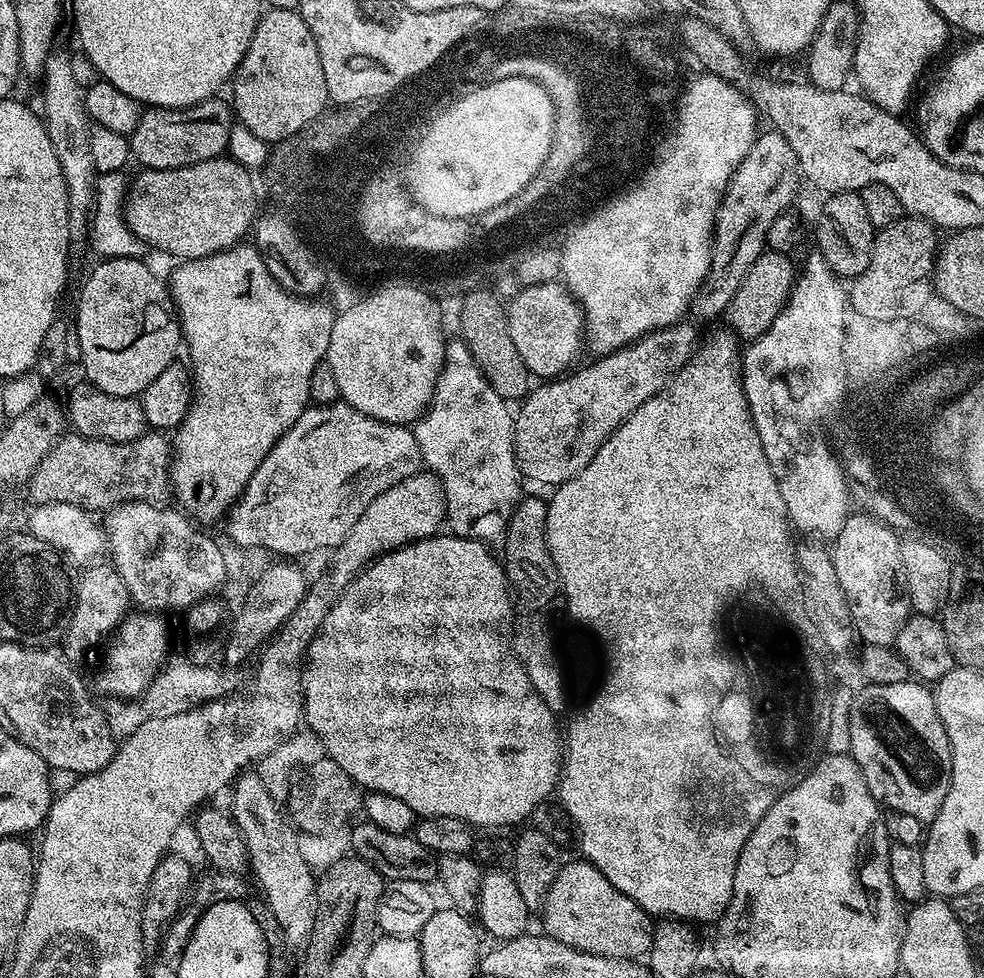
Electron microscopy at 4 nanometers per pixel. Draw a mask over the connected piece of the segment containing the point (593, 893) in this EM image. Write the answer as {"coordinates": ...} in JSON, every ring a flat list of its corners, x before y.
{"coordinates":[[583,858,561,867,548,887,544,902,543,931,558,942,566,942,566,946,619,960,639,961,652,951,653,917,634,898,622,894,602,870]]}

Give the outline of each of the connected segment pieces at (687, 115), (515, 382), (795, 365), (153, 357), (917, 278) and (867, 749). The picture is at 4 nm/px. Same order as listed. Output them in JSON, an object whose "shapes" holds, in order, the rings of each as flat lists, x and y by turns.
{"shapes":[[[699,82,684,102,684,129,680,131,681,145,674,148,674,158,667,163,663,163,657,171,652,172,644,182,644,188,630,196,625,196,619,203,612,204,612,207,605,208,595,219,589,220,588,224,576,232,575,237,567,244,567,255,564,258,564,267,568,275,569,283,566,286,568,291,575,296,586,319,586,332,596,343,597,353,607,354,614,352,618,348,623,348,626,344,631,344,634,340,639,340,647,332,653,332,659,328,668,328,671,324,681,323,683,312,689,311,692,303,692,296,700,284,706,278,710,270,712,261,712,233,716,226,716,212,720,208,720,199,724,197,724,192,728,188,728,180,734,174,736,167,746,158,750,146,755,142,758,135,756,128,756,116,753,105,746,99,745,93,734,85,721,82]],[[472,296,467,302,467,307,464,308,464,330,465,336,468,336,465,346,470,350,474,362,478,362,494,394,509,402,523,401,530,391,530,383,528,384,530,373,526,362,522,362,522,354,518,354,514,346,514,338,510,338,507,312,501,314,496,300,492,300,491,296]],[[813,250,804,260,804,269,801,272,799,269,792,292,778,318,774,318,768,329,742,352,742,383,746,402,758,430,758,438,762,438,766,462,770,462,770,470,774,470,778,490,782,490,782,502,786,502,789,521,797,529,800,527,827,538,835,538,838,530,846,526,846,518,854,508,852,496,844,500,844,494,850,490,850,480,840,480,840,468,836,468,836,460,828,456,824,436,820,436,820,420,836,408,840,392,844,392,844,356,840,356,844,296,840,296,840,279,824,260,823,253]],[[113,256,99,261,100,265,89,274,80,288,80,301,74,312,75,322,86,322,86,326,114,326,112,328,112,352,120,350,126,354,128,348,136,350,142,362,154,362,154,370,162,374,166,366,177,359,176,351,182,348,182,321,177,313,176,304,167,283,164,284,152,273,143,259,134,256]],[[911,214,905,215,903,220,894,222,890,226,879,229,876,234,876,241,872,247,872,258,870,266,862,270,853,280,853,296,859,313,865,312,866,317,877,317,880,320,890,318,910,318,917,309,922,309,926,302,934,295,934,273,938,257,938,244,936,248,936,234,938,228,929,220,921,216]],[[909,678,902,682,890,682,889,684,868,684,861,687,856,694,854,708,850,714,850,755,854,762,862,770,862,778,866,778,866,786,870,786,870,794,885,809,901,812,902,814,911,814,913,818,930,822,942,810,942,802,946,802,948,791,950,790,950,778,952,777,952,755,950,754,950,738,946,738,946,726,942,726,942,718,938,718,936,709,936,698,931,687]]]}

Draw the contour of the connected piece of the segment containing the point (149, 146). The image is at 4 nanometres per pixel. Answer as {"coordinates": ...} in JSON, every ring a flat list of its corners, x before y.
{"coordinates":[[220,98,203,100,201,104,195,104,192,108,154,108,149,107,141,111,138,126,133,130,130,143,132,146,132,160,140,163,141,169,170,170,190,166,198,162,215,160,225,155,224,147,232,136,232,124,234,125,234,113,227,103]]}

